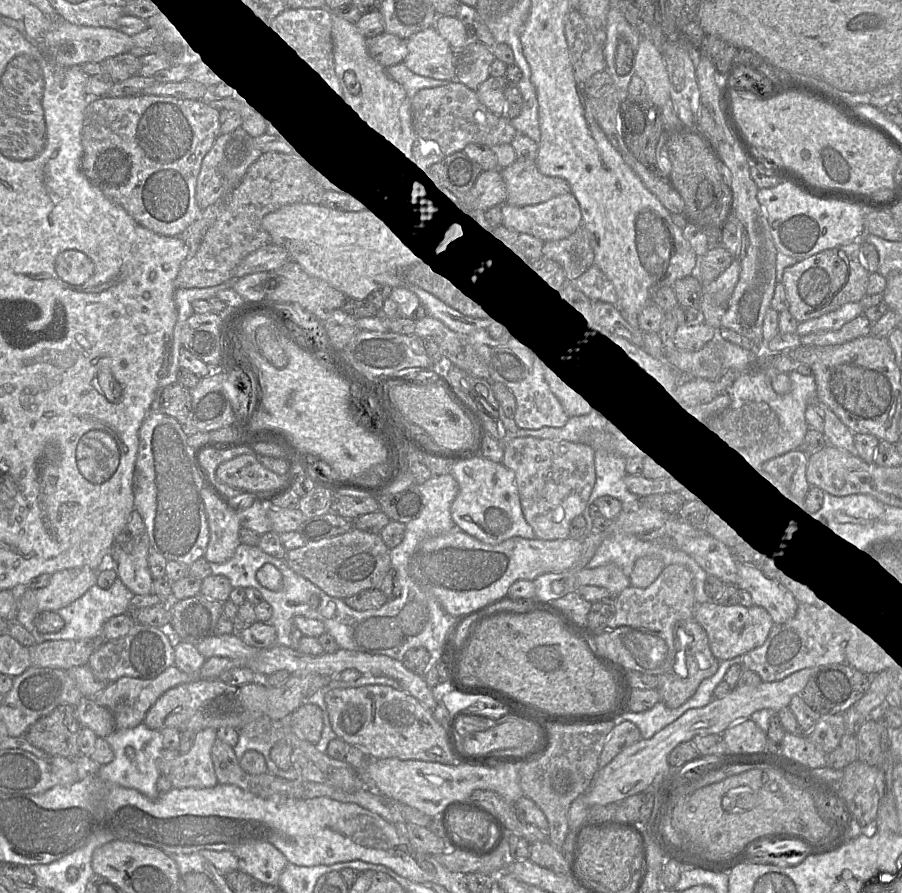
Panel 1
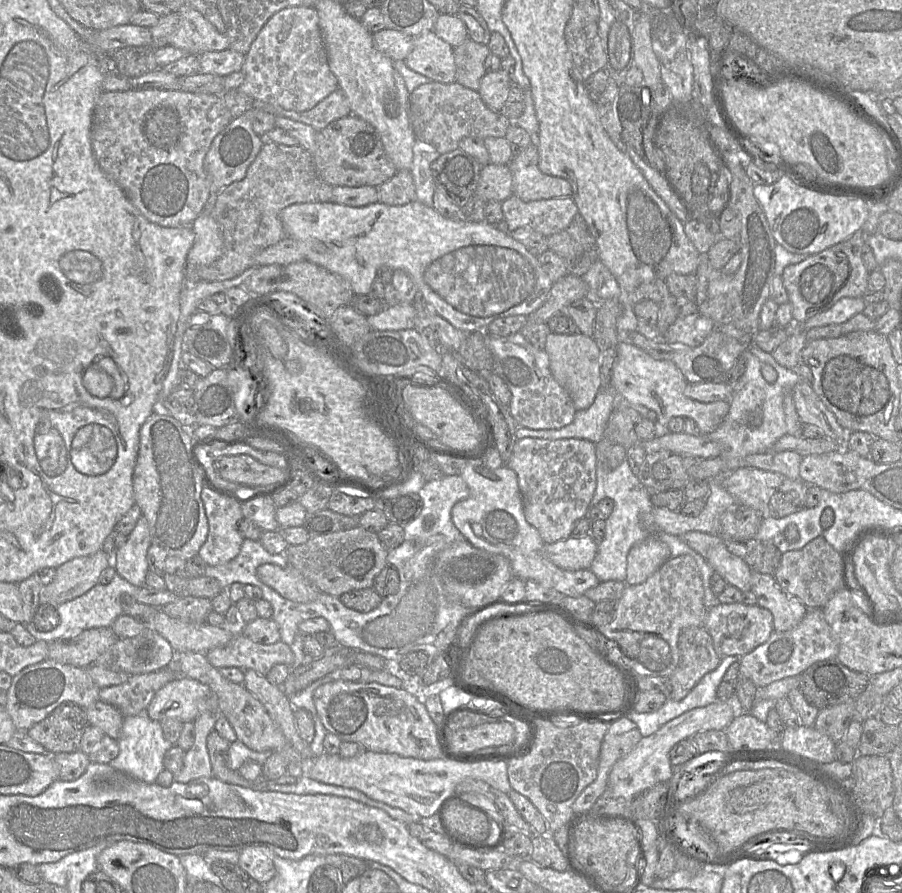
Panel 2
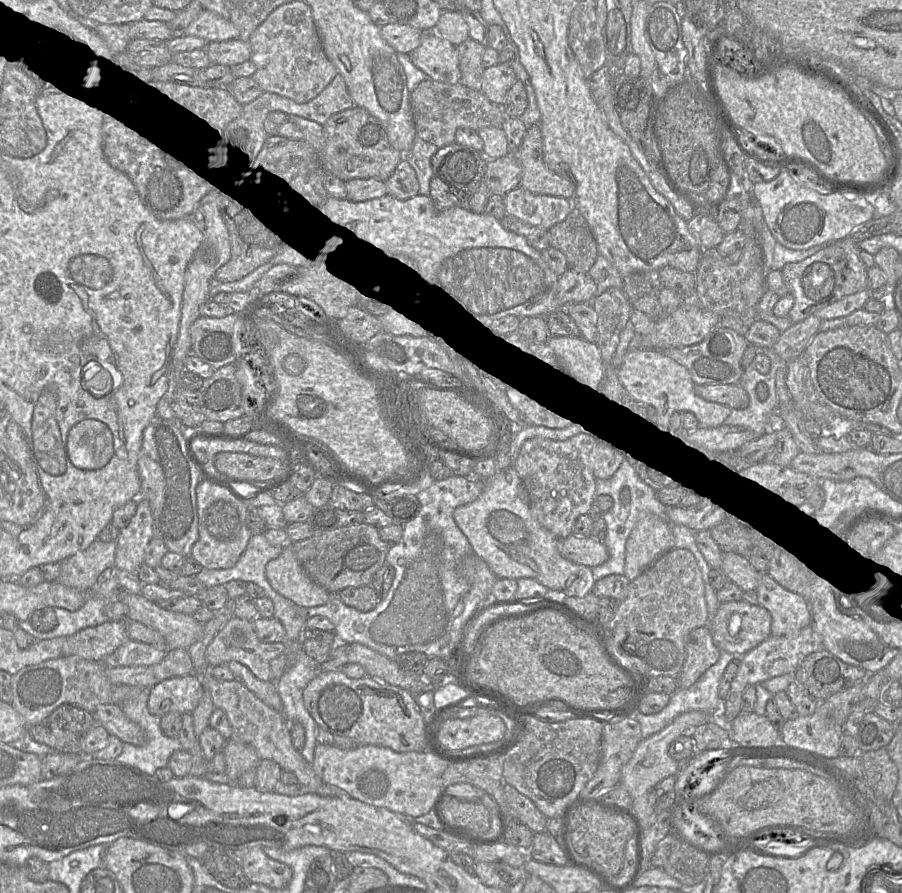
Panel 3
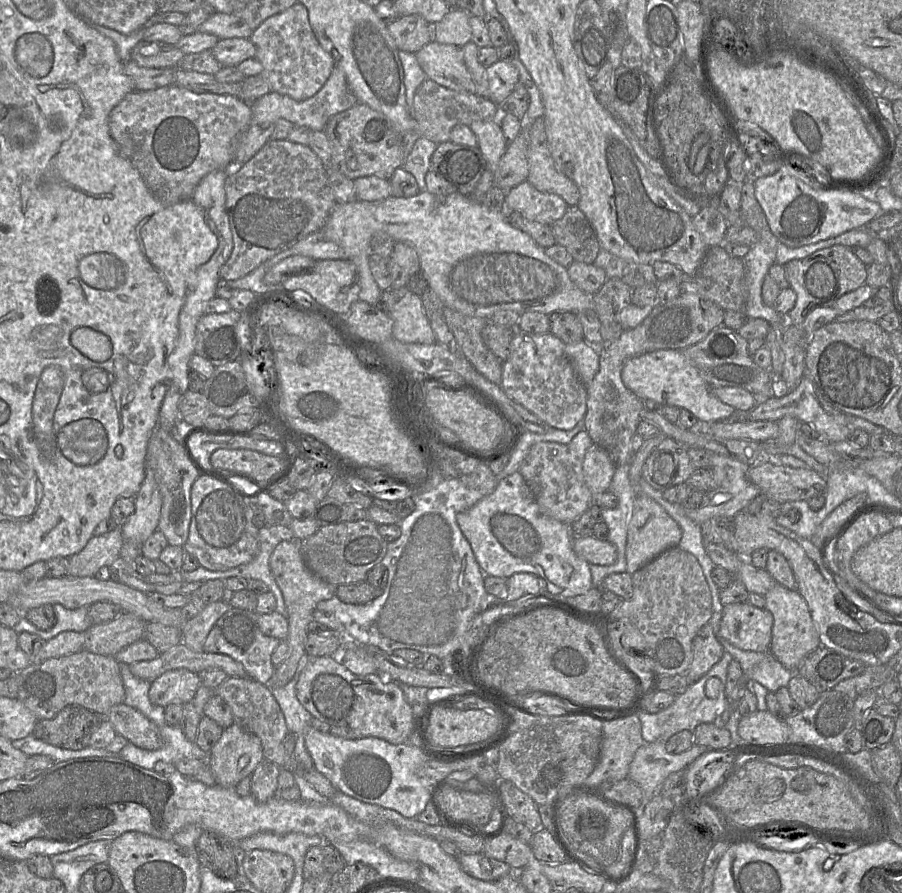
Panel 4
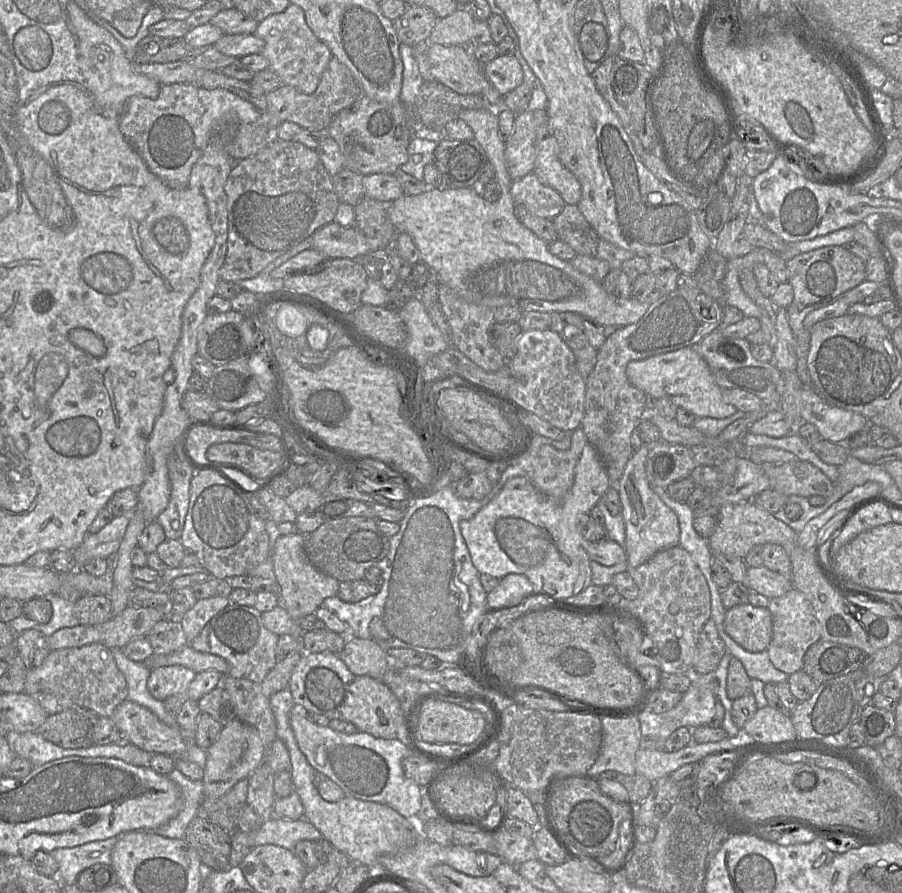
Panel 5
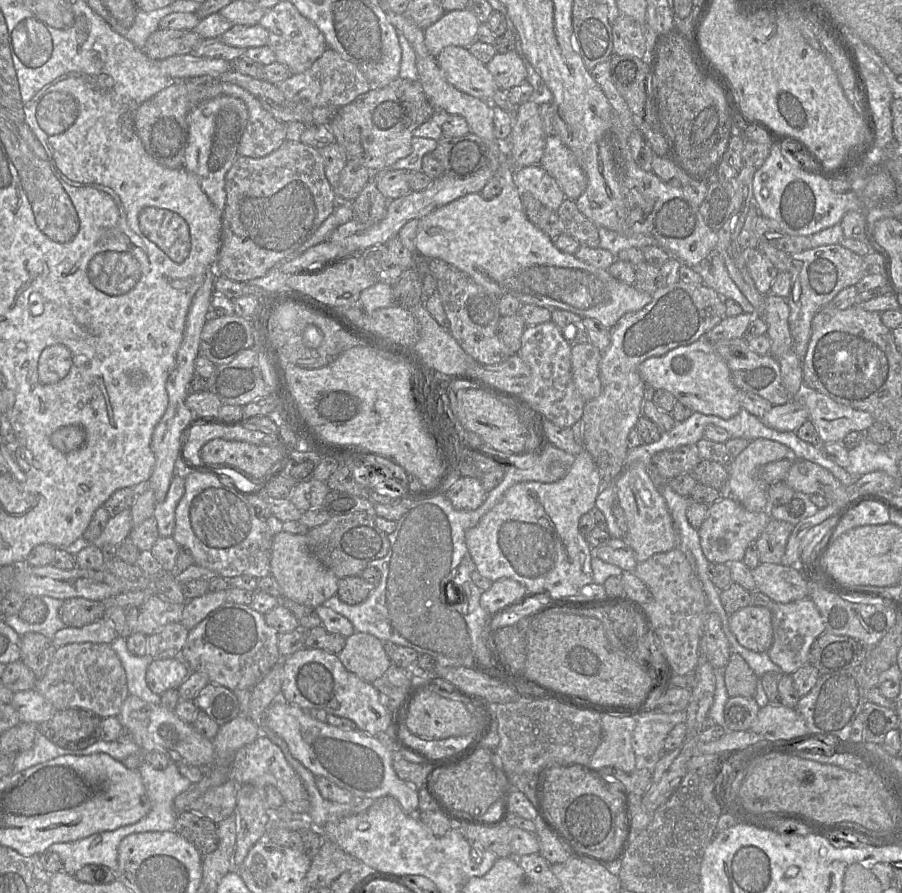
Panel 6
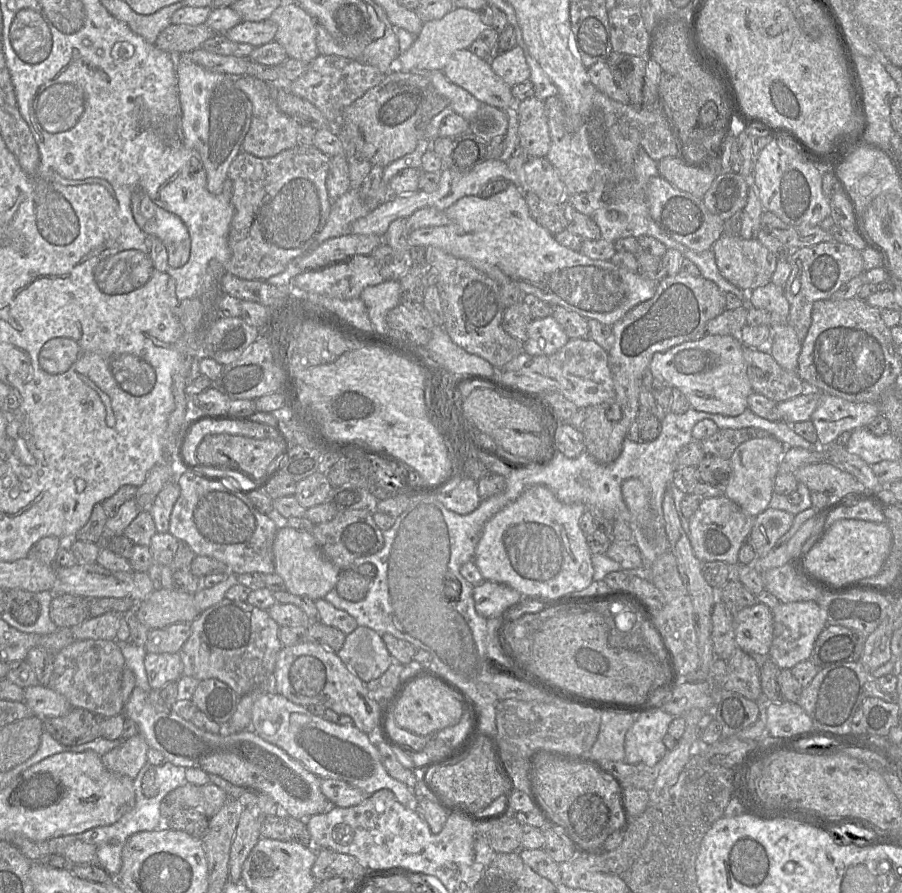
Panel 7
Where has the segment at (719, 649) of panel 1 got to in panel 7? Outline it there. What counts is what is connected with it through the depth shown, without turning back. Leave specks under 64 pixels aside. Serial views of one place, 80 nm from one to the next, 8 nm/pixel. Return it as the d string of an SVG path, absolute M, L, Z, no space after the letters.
M761 602L733 615L737 647L748 654L768 656L773 640L773 621L772 609Z

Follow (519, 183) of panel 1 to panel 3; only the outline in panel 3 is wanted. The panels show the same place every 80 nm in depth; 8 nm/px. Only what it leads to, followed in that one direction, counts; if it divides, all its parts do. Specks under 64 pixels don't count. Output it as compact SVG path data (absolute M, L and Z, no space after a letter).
M540 124L527 128L517 157L522 169L521 187L535 194L573 198L573 182L553 172L544 163Z

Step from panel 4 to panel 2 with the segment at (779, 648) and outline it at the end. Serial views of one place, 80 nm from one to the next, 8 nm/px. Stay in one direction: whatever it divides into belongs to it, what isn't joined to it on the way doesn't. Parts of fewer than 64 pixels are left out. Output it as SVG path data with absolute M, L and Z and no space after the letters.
M753 569L751 591L757 598L757 604L772 613L775 631L796 627L808 611L797 597L785 592L772 575L761 574Z

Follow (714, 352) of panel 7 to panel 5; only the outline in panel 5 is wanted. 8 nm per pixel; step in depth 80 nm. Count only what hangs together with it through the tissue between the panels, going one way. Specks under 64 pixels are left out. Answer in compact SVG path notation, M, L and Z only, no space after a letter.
M684 347L675 351L663 353L663 354L657 354L653 355L651 357L642 359L642 360L632 360L630 361L627 366L626 366L626 376L629 380L629 382L635 386L636 388L640 389L643 391L647 396L652 397L653 399L658 399L658 398L668 398L671 400L676 406L684 408L694 414L696 417L709 417L709 418L716 418L716 419L723 419L728 416L733 415L737 409L732 405L727 403L724 398L723 398L723 389L716 383L716 380L706 363L706 361L698 354L696 349L694 347Z

